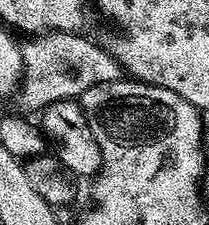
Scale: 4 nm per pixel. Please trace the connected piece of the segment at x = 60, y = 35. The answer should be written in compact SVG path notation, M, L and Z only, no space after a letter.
M45 32L32 35L22 41L23 50L23 79L18 89L19 104L28 113L38 113L47 108L53 102L61 100L74 100L82 97L85 90L89 90L94 84L104 84L114 80L124 79L125 73L122 64L111 55L106 47L101 48L91 40L86 40L86 35L78 32Z

